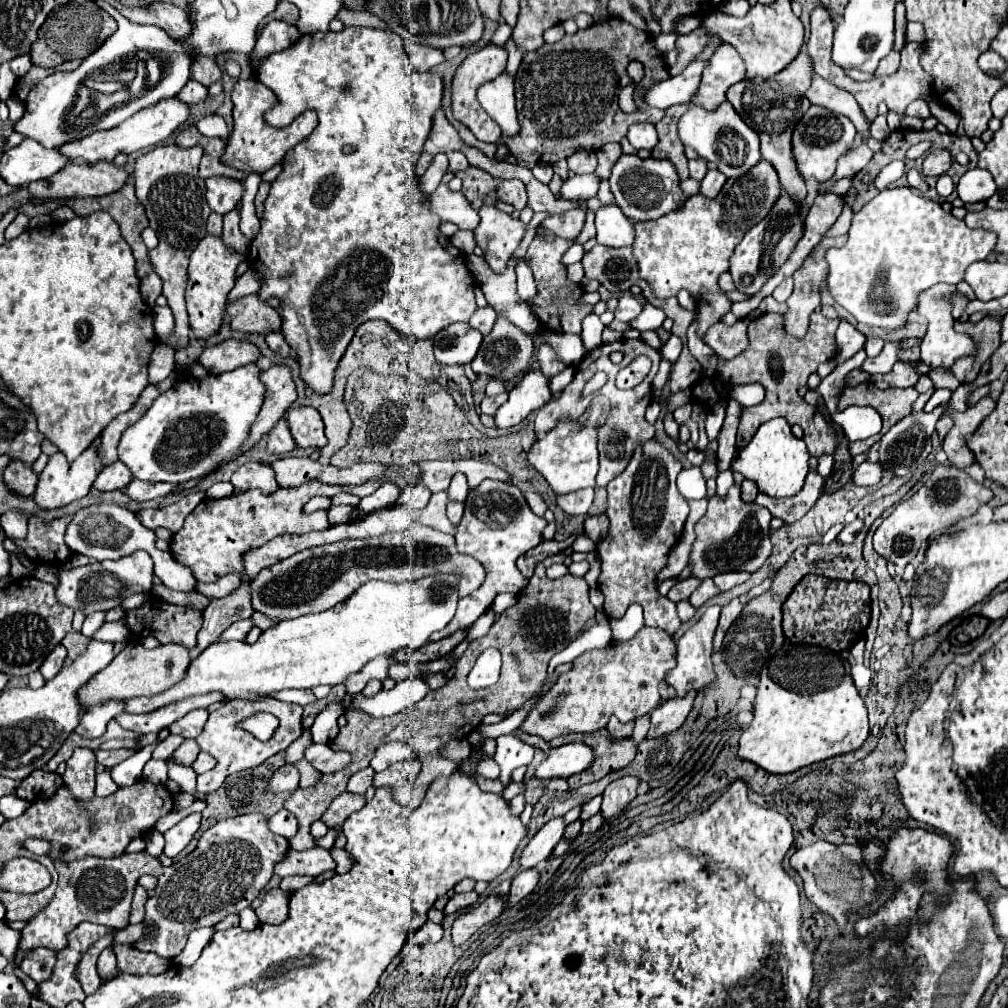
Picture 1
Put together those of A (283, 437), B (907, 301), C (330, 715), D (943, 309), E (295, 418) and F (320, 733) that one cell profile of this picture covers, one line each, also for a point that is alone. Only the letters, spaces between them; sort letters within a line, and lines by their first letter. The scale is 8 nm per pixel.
A
B
C F
D
E

